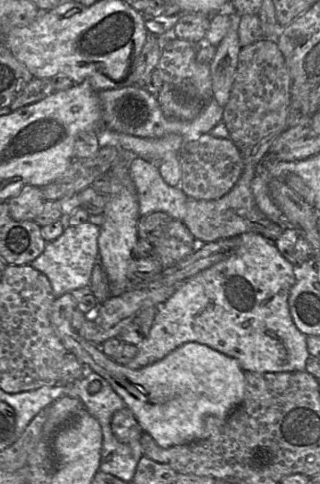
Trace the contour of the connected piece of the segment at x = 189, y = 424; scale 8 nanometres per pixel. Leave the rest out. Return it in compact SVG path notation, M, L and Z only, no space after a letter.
M69 292L57 297L50 310L50 322L56 335L68 352L71 352L87 371L93 371L107 380L115 392L124 400L134 414L142 430L148 433L162 448L183 445L207 438L204 417L215 416L225 421L231 412L238 407L245 395L245 371L236 358L229 357L211 347L197 343L185 343L163 359L144 368L134 370L126 365L120 365L116 360L104 354L101 346L81 337L72 325L71 319L81 293Z

